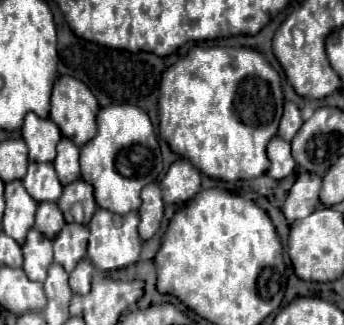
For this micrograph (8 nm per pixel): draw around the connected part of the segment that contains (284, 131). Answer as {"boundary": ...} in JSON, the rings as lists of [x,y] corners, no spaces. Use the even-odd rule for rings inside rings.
{"boundary":[[[285,102],[283,108],[283,118],[279,124],[279,136],[287,142],[291,142],[291,138],[297,134],[297,130],[301,128],[303,120],[301,120],[301,112],[293,102]]]}

